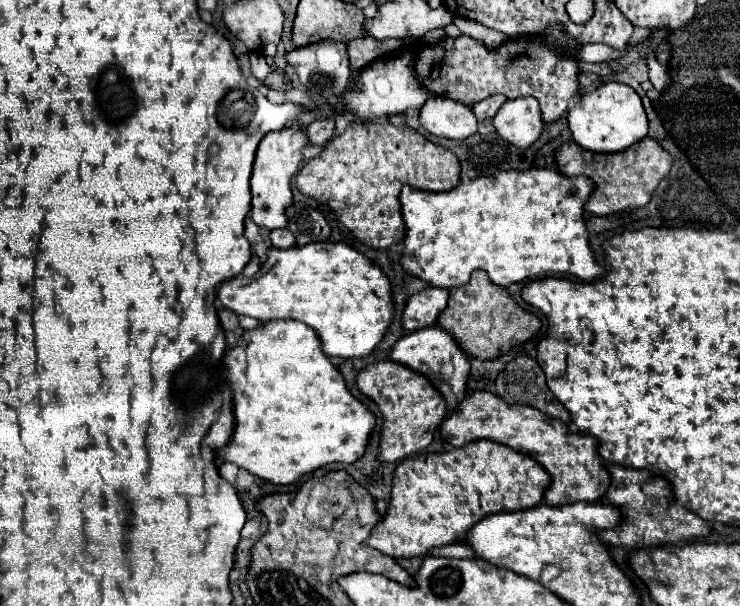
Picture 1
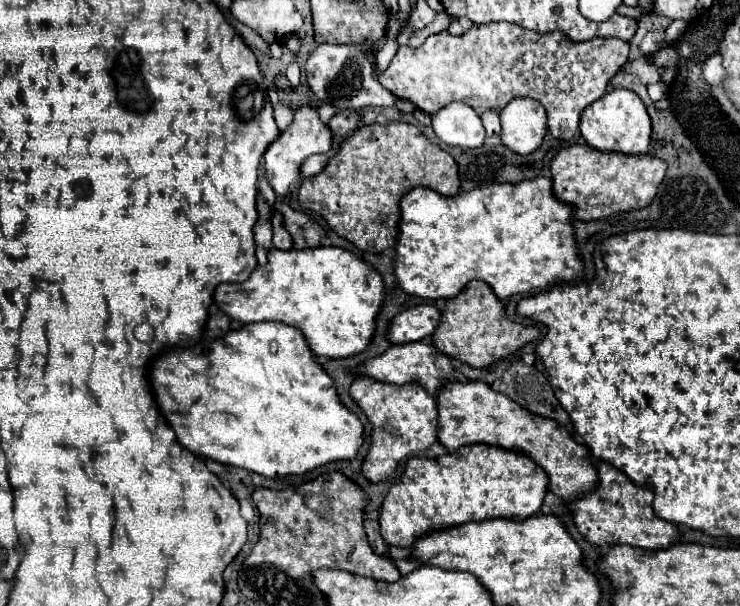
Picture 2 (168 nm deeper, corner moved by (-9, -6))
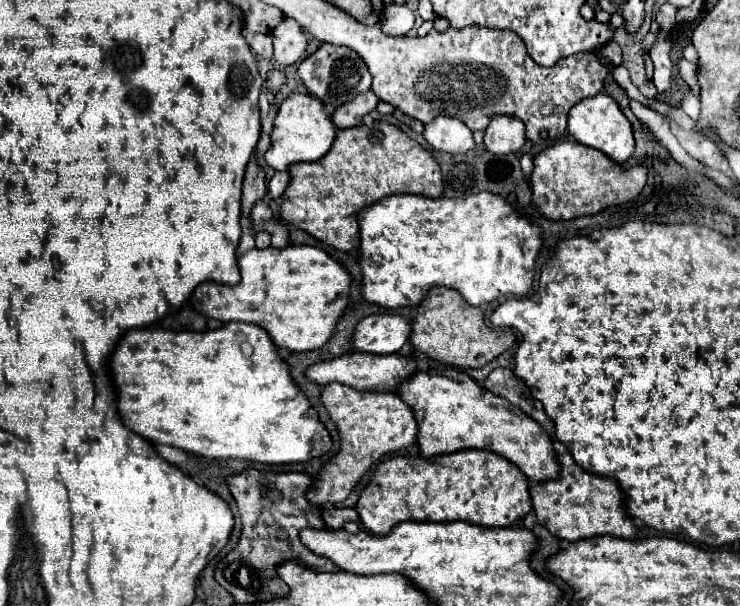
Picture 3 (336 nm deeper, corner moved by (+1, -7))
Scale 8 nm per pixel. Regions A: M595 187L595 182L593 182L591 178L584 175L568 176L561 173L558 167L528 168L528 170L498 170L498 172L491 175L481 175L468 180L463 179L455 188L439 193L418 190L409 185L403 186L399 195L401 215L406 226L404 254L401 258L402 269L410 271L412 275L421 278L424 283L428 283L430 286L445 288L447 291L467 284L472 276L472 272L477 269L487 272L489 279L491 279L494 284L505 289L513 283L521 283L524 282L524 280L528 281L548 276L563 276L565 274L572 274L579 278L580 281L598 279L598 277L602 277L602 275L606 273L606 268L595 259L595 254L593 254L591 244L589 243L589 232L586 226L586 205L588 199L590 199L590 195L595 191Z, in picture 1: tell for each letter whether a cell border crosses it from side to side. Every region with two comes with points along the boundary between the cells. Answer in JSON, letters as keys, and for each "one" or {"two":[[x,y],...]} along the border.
{"A":"one"}

